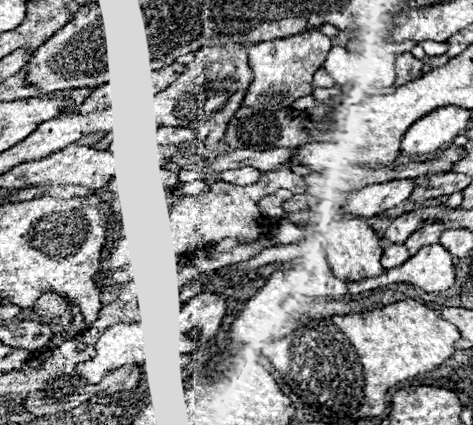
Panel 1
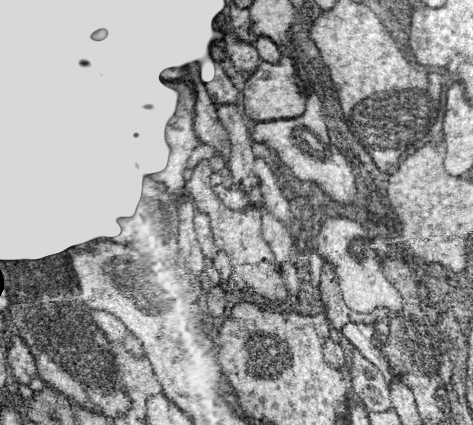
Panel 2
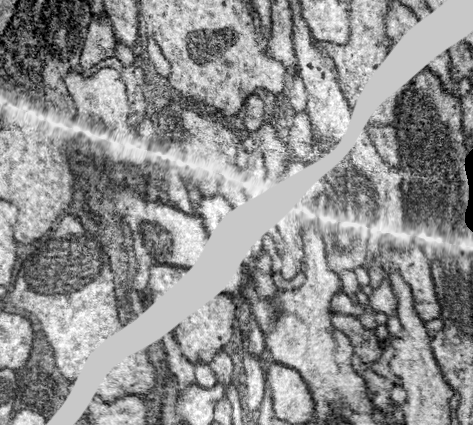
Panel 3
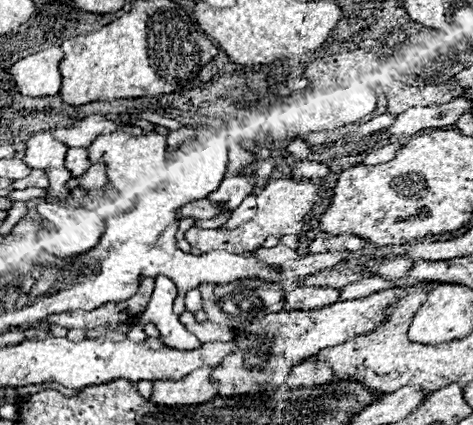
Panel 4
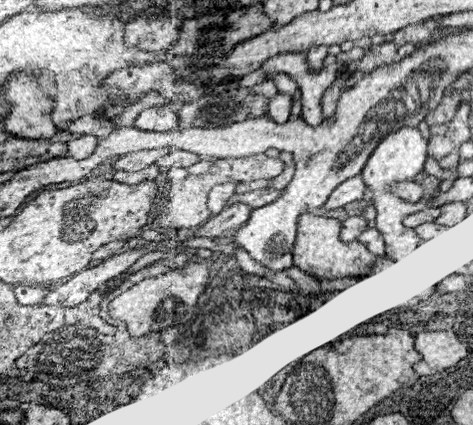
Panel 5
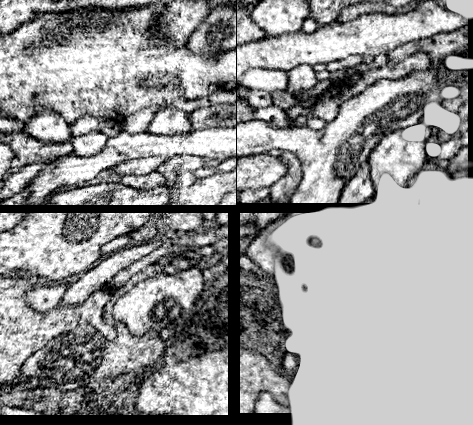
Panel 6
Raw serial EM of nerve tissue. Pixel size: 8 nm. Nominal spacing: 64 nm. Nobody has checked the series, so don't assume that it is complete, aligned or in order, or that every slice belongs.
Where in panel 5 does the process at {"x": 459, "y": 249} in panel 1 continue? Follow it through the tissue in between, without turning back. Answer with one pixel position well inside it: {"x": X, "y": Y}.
{"x": 430, "y": 232}

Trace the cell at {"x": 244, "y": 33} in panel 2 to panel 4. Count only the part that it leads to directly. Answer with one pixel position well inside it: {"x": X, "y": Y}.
{"x": 37, "y": 178}

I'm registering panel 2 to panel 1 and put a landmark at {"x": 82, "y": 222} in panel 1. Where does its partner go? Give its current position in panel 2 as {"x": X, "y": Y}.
{"x": 251, "y": 335}

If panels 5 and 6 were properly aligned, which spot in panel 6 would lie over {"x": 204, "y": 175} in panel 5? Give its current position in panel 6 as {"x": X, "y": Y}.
{"x": 214, "y": 181}

